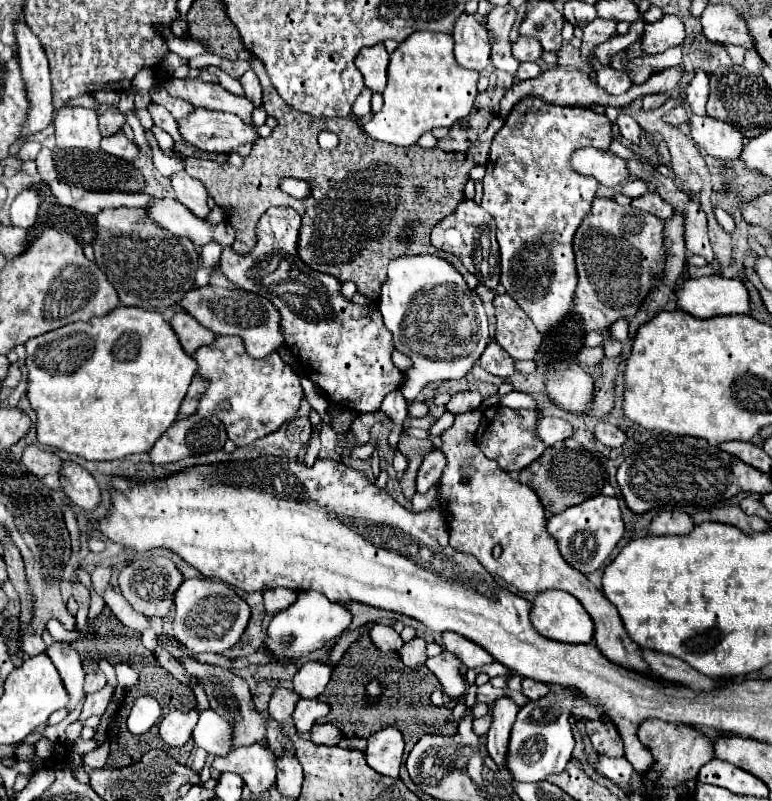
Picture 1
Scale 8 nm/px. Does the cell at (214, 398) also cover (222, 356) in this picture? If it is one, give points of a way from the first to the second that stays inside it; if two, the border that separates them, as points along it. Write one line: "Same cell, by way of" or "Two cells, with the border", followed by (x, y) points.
Same cell, by way of (224, 377)

